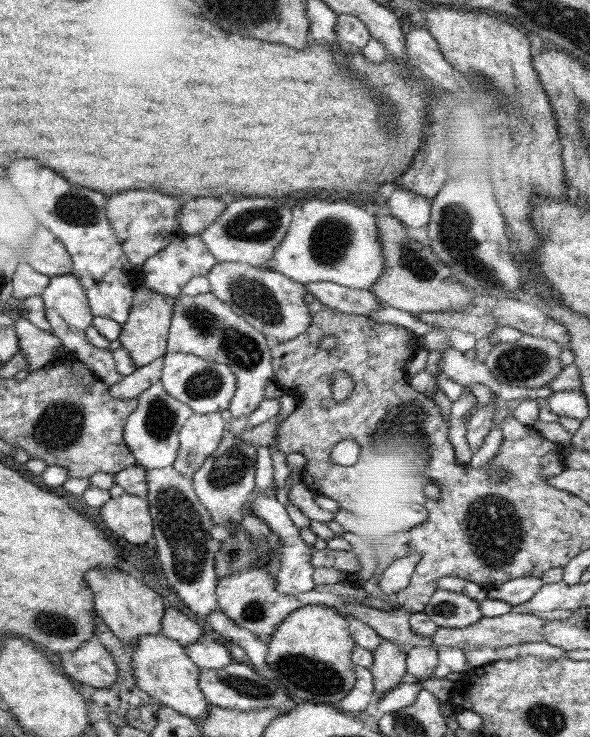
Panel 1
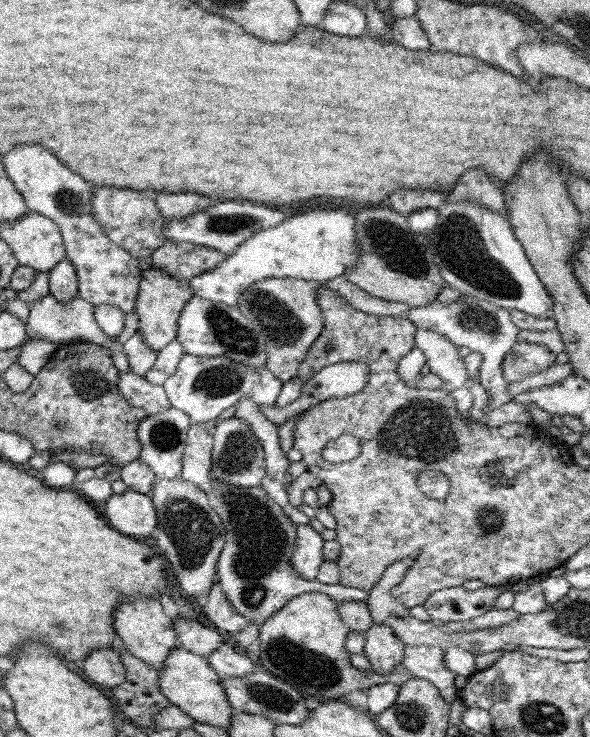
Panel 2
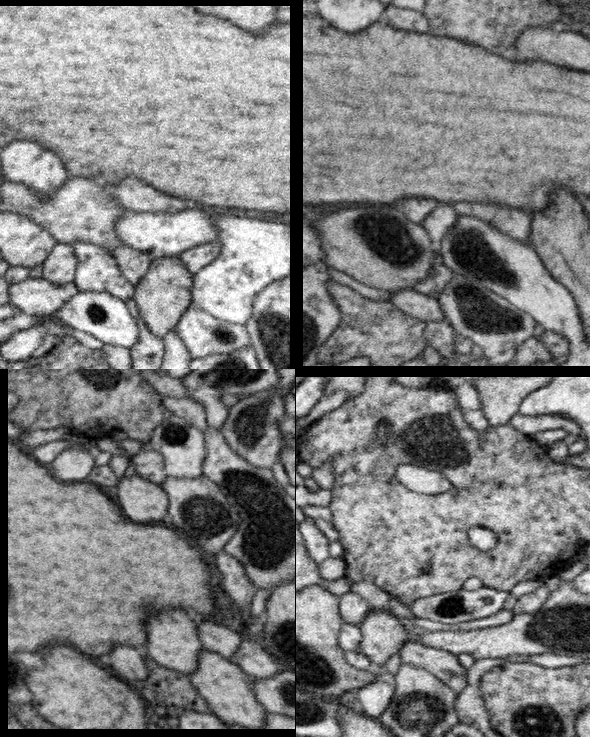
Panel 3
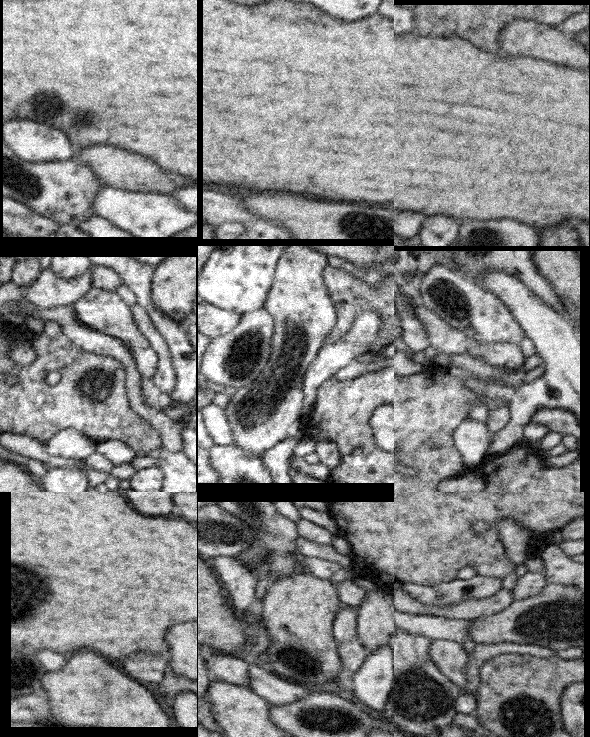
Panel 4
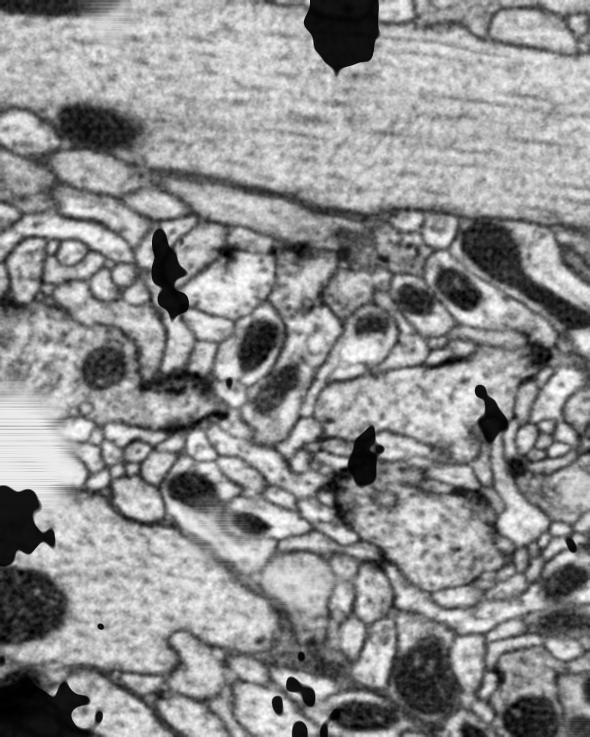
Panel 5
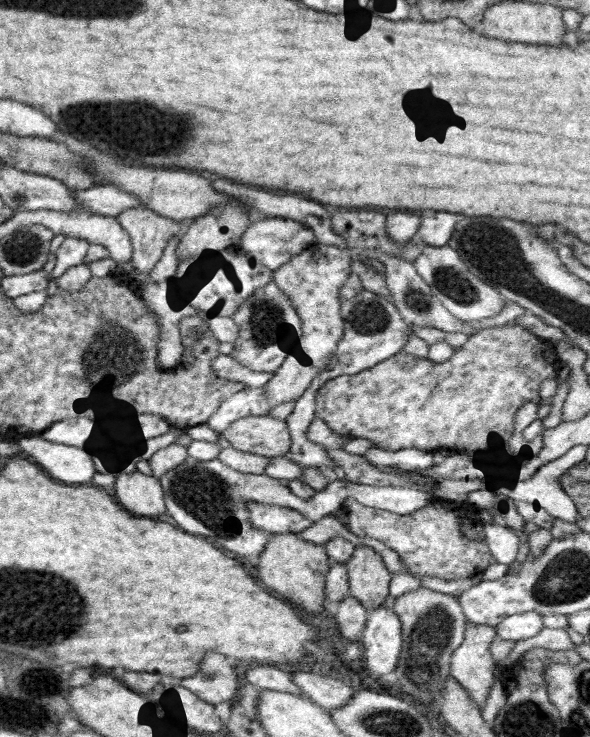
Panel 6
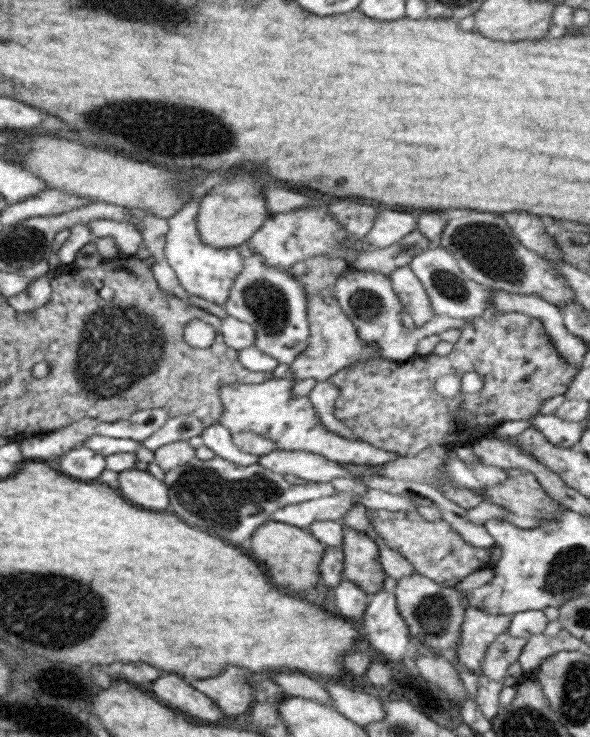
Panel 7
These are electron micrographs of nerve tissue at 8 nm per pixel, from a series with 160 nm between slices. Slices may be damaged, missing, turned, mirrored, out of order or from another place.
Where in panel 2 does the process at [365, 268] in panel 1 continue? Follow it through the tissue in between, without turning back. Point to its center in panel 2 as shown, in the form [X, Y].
[322, 245]

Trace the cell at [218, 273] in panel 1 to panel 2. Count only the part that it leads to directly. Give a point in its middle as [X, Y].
[285, 310]

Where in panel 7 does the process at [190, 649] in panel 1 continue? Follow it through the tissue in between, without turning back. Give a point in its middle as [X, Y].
[362, 708]

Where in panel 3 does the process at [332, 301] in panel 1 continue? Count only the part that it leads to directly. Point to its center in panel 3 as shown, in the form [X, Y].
[409, 301]

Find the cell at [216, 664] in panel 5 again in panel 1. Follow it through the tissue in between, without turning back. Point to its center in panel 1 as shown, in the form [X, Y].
[130, 609]

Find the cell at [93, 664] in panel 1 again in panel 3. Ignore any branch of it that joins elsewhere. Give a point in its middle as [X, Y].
[127, 662]

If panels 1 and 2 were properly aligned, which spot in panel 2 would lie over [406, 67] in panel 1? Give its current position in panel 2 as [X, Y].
[406, 67]

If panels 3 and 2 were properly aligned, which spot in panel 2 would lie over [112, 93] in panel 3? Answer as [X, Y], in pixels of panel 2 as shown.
[118, 88]

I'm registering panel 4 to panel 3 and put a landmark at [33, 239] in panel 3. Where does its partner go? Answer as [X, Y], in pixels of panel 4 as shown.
[41, 224]

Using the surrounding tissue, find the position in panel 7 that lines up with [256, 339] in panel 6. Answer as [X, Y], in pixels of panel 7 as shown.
[256, 339]

